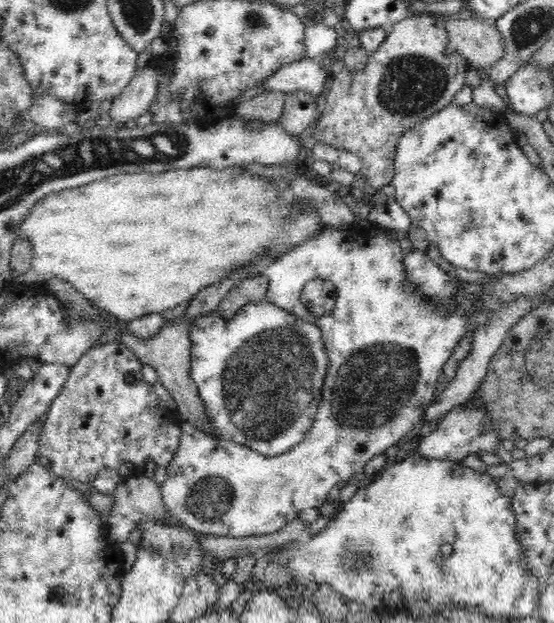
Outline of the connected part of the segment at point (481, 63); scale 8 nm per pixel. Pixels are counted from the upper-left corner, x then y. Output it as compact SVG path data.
M476 18L457 21L448 19L446 30L448 31L448 37L450 37L451 49L466 57L469 62L468 66L474 66L477 69L489 69L498 60L502 60L506 56L506 47L504 47L502 35L493 23Z

